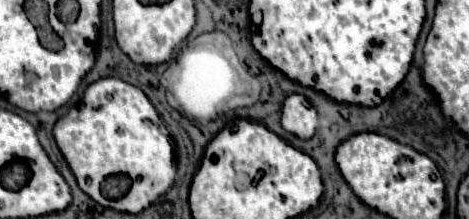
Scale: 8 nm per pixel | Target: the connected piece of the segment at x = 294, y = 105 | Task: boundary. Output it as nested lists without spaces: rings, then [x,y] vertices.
[[[291,94],[283,102],[281,126],[287,132],[295,134],[297,138],[309,140],[317,130],[317,110],[309,104],[307,98],[299,94]]]

